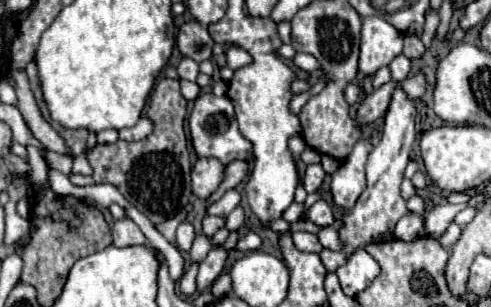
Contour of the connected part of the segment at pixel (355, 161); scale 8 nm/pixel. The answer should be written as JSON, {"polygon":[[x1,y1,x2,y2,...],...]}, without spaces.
{"polygon":[[358,140,352,154,342,162,342,166,332,174,332,198,334,206,342,210,352,210,358,196,366,188,364,164,372,150,368,140]]}

